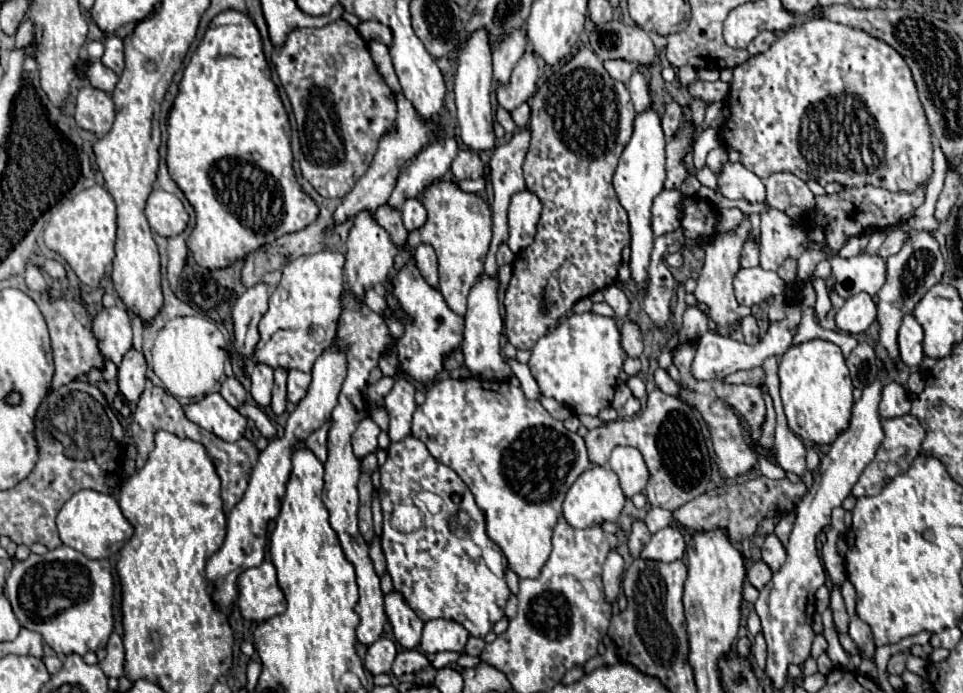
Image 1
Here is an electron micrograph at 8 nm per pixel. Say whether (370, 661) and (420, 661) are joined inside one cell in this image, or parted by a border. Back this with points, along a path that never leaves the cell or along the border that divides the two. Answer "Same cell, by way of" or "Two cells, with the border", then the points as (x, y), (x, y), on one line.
Two cells, with the border (392, 674), (391, 669), (393, 668), (393, 663), (395, 662), (396, 654), (398, 654), (399, 649)

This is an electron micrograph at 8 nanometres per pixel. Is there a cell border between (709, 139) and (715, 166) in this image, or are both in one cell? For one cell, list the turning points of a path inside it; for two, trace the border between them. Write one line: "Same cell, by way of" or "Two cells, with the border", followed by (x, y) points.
Two cells, with the border (706, 166), (706, 160), (709, 151), (712, 151), (717, 147), (722, 147), (725, 145)

